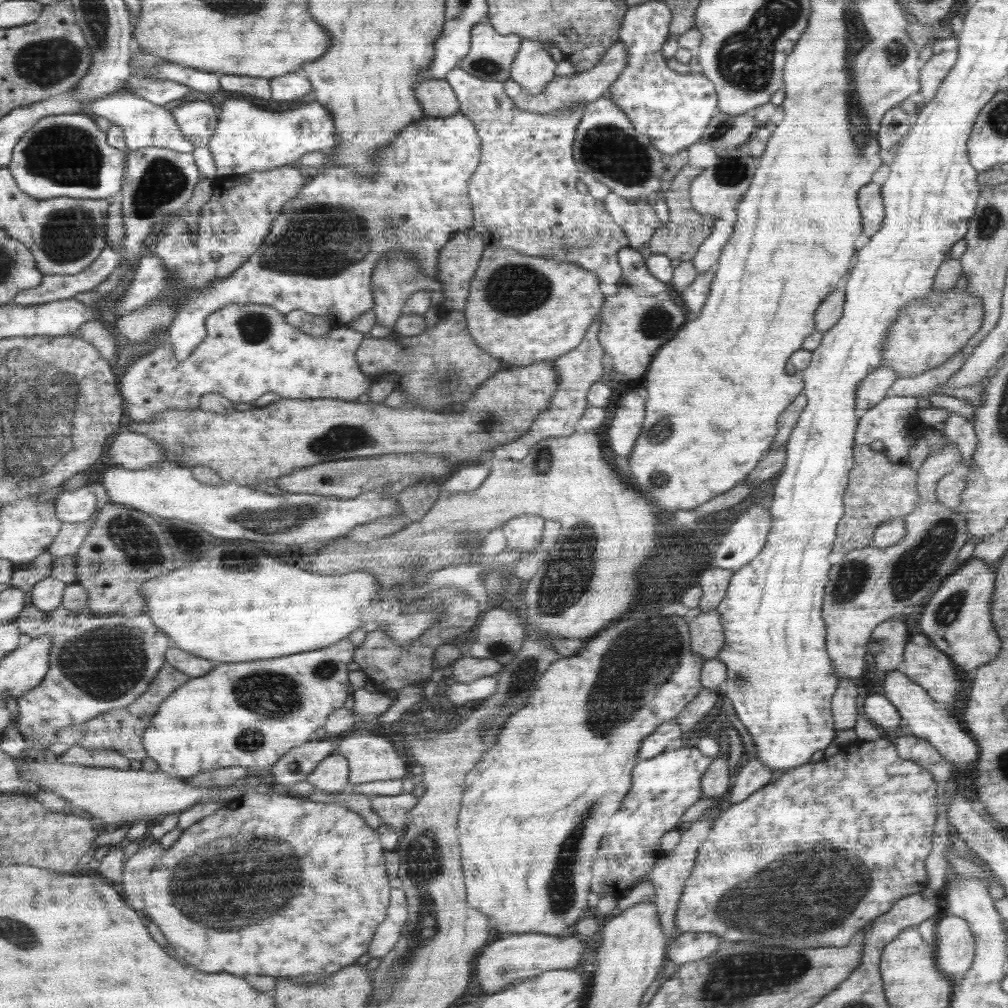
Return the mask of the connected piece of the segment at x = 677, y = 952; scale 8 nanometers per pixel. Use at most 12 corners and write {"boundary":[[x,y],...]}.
{"boundary":[[710,932],[676,934],[668,960],[678,966],[708,958],[722,937]]}

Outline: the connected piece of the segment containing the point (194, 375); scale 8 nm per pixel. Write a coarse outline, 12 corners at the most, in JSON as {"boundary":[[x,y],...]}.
{"boundary":[[270,305],[208,317],[186,362],[172,338],[120,388],[148,422],[202,398],[364,399],[366,336],[315,338]]}

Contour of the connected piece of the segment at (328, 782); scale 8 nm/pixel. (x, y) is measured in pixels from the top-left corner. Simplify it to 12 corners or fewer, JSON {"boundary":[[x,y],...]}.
{"boundary":[[334,751],[306,781],[327,793],[345,792],[350,763]]}

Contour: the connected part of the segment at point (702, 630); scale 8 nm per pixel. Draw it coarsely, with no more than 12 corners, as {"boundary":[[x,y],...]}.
{"boundary":[[718,609],[691,622],[692,650],[707,659],[725,645]]}

